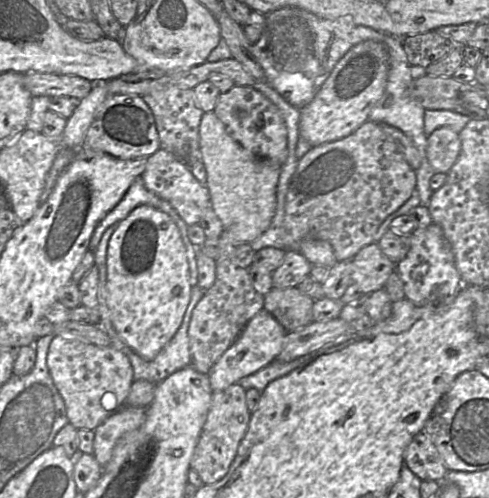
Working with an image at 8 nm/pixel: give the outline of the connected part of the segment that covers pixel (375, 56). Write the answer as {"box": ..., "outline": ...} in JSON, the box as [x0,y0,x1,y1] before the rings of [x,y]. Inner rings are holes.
{"box":[299,40,388,147],"outline":[[[367,40],[353,46],[338,61],[328,78],[322,84],[313,100],[300,110],[299,135],[311,147],[342,139],[357,128],[367,119],[374,106],[383,96],[388,78],[388,51],[382,42]]]}

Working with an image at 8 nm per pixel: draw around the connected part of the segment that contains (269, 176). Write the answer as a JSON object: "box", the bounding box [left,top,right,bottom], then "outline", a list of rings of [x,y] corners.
{"box":[199,111,282,243],"outline":[[[214,111],[204,112],[199,126],[200,157],[206,168],[211,206],[229,241],[251,243],[270,226],[276,211],[276,190],[282,165],[259,158],[235,141]]]}

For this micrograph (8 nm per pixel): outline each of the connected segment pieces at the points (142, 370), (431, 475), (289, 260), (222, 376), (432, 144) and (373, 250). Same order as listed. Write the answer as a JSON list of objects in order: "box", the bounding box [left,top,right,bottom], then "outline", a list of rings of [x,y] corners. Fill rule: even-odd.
[{"box":[94,224,204,384],"outline":[[[118,224],[112,225],[102,234],[100,241],[94,251],[94,265],[98,268],[98,271],[99,271],[99,281],[98,281],[98,287],[97,287],[97,301],[98,301],[97,308],[99,312],[99,325],[104,329],[104,331],[108,335],[111,341],[111,345],[128,357],[130,364],[132,366],[132,369],[133,369],[134,381],[135,380],[146,380],[154,384],[158,384],[164,379],[166,379],[169,375],[174,373],[175,371],[182,369],[186,366],[189,366],[190,364],[188,327],[189,327],[189,323],[190,323],[190,319],[191,319],[194,307],[197,305],[198,301],[203,296],[204,291],[197,284],[192,286],[191,296],[190,296],[188,306],[184,313],[182,323],[179,329],[177,330],[177,332],[175,333],[175,335],[170,339],[169,343],[166,344],[166,346],[159,352],[159,354],[154,359],[145,360],[142,357],[140,357],[130,347],[128,347],[126,343],[121,339],[121,337],[118,335],[117,331],[115,330],[112,324],[111,314],[108,308],[108,303],[107,303],[106,253],[107,253],[109,239],[117,226]]]},{"box":[403,430,448,482],"outline":[[[424,430],[413,437],[404,450],[403,458],[408,468],[422,481],[441,482],[448,472],[439,451]]]},{"box":[272,251,313,288],"outline":[[[286,251],[283,263],[272,273],[272,283],[275,288],[296,287],[306,276],[310,275],[313,265],[301,254]]]},{"box":[208,309,287,392],"outline":[[[264,309],[258,312],[208,372],[213,392],[226,389],[237,383],[241,378],[259,371],[274,361],[284,346],[287,333],[284,327],[269,312]]]},{"box":[427,127,461,173],"outline":[[[448,127],[435,129],[427,138],[427,159],[435,173],[447,173],[456,162],[461,150],[458,133]]]},{"box":[351,241,396,295],"outline":[[[374,241],[359,250],[351,259],[352,284],[362,295],[369,295],[375,290],[385,289],[385,283],[396,264],[380,249]]]}]

